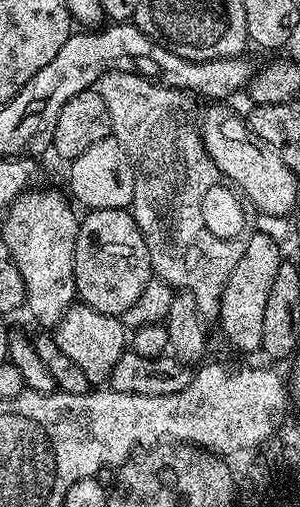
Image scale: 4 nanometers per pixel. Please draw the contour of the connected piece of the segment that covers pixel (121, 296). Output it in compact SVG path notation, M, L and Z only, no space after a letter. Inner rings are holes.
M128 209L90 210L80 219L75 240L75 284L77 298L84 305L100 314L123 316L153 277L143 232Z

